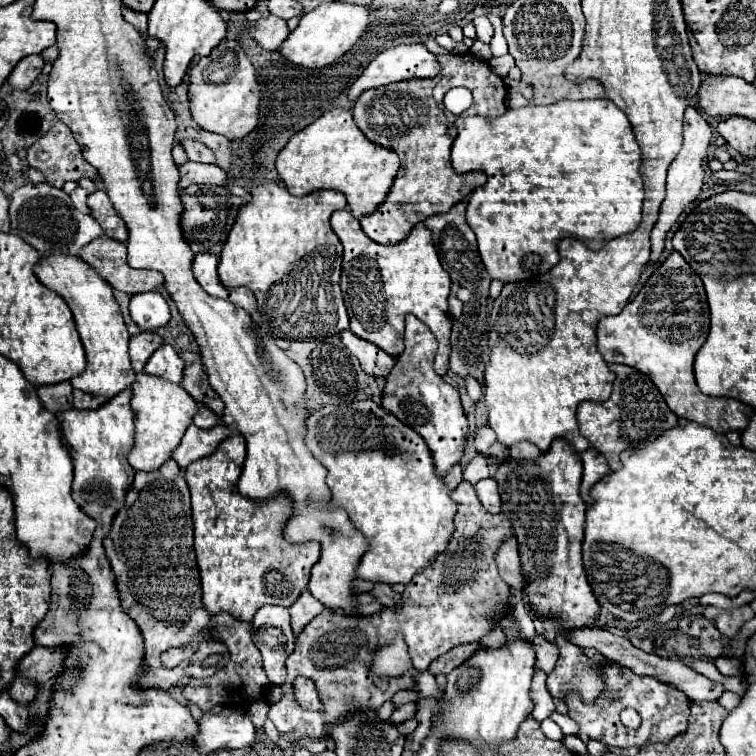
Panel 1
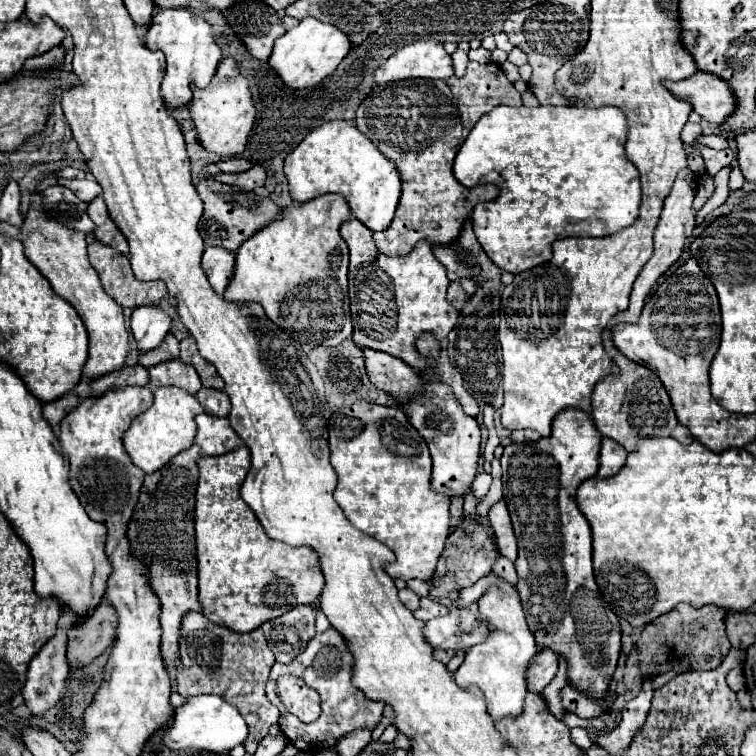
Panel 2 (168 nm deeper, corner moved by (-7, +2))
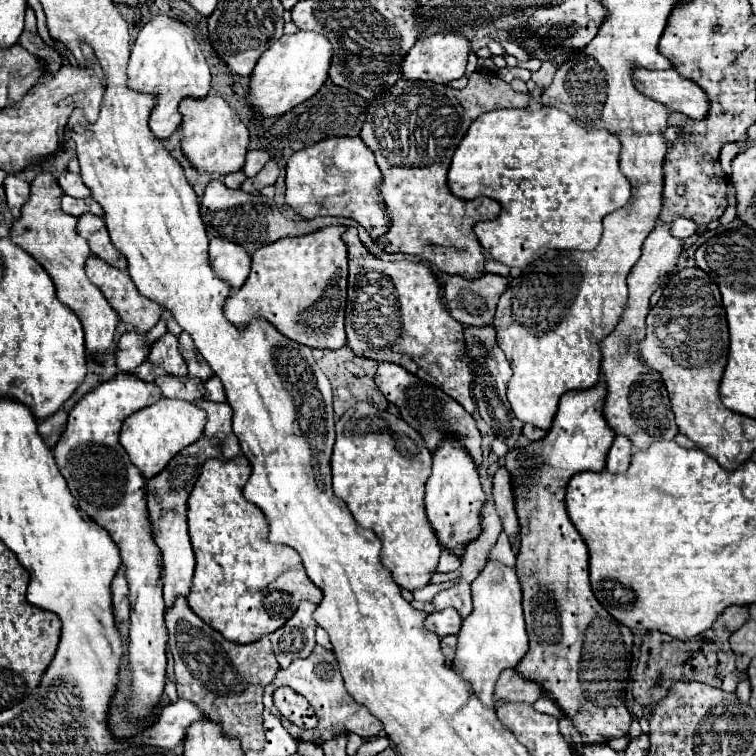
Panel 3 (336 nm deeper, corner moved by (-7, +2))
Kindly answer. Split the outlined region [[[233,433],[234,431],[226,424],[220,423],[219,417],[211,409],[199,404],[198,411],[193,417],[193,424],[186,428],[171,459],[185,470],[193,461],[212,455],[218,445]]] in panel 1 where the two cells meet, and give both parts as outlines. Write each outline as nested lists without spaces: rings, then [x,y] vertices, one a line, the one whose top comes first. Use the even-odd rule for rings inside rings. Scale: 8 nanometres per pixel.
[[[199,404],[198,411],[193,417],[193,424],[200,427],[200,429],[212,429],[214,425],[219,424],[220,419],[208,407]]]
[[[223,423],[214,425],[212,429],[200,429],[197,425],[190,424],[171,459],[185,470],[193,461],[212,455],[218,445],[233,433],[234,431]]]

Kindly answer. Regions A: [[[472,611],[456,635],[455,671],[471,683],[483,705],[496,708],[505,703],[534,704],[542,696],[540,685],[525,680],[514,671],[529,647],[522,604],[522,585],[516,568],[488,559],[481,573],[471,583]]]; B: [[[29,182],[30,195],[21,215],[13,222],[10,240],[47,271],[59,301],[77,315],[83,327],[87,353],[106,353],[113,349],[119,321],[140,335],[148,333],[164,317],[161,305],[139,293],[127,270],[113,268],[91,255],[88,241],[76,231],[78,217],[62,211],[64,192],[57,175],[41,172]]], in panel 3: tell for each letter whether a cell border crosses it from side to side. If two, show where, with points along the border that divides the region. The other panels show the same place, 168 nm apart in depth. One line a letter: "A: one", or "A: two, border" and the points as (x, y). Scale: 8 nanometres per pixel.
A: two, border (513, 668), (506, 668), (496, 679), (493, 695), (498, 705)
B: two, border (91, 255), (84, 263), (84, 273), (116, 312), (120, 320)

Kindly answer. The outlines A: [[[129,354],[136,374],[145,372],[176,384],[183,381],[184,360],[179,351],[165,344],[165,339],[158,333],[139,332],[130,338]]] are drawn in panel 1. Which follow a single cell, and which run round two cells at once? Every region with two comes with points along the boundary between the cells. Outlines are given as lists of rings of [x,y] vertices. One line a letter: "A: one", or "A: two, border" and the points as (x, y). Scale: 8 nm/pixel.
A: two, border (164, 344), (147, 359), (142, 369), (143, 371)

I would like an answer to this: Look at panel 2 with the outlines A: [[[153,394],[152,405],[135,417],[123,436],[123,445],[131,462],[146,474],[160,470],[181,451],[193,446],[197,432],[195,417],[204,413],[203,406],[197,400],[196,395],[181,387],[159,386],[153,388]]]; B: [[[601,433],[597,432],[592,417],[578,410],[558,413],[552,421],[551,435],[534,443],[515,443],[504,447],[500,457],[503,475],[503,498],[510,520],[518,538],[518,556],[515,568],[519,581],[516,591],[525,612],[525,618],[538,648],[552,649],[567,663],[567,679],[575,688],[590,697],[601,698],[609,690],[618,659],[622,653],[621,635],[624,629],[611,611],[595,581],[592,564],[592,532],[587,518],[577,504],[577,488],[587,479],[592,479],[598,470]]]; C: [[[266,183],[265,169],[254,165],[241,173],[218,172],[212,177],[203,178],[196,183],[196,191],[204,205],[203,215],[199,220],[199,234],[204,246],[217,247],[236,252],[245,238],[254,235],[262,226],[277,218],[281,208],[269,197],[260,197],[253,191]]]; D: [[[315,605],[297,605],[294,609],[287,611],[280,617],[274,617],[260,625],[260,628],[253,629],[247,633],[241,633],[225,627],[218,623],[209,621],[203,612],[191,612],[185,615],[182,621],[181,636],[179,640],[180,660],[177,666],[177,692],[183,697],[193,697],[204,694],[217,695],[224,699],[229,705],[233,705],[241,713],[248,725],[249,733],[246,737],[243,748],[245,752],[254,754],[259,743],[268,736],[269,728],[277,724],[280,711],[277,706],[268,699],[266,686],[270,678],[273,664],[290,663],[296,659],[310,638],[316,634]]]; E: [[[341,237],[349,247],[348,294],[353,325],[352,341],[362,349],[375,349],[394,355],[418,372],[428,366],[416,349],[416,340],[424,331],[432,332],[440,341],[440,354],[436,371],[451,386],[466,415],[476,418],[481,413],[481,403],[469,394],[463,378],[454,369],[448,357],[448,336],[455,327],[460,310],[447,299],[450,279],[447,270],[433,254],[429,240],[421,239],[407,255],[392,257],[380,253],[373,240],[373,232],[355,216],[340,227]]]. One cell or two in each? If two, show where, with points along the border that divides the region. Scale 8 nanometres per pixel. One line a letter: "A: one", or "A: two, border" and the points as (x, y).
A: one
B: one
C: two, border (209, 177), (231, 185), (252, 192)
D: two, border (260, 627), (266, 640), (266, 645), (273, 653), (276, 661)
E: one

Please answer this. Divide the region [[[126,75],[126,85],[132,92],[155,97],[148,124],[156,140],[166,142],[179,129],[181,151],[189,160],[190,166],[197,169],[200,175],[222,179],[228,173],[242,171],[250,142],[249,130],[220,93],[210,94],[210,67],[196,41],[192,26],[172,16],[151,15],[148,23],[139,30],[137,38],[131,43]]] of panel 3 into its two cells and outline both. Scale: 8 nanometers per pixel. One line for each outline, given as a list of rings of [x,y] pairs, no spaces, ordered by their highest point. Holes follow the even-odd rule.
[[[164,14],[151,15],[148,23],[139,30],[137,38],[131,43],[126,75],[126,85],[132,92],[155,97],[148,124],[156,140],[164,142],[180,128],[181,101],[186,98],[201,100],[208,97],[212,88],[210,67],[196,41],[192,26]]]
[[[220,93],[208,94],[201,100],[186,98],[179,104],[179,113],[182,118],[180,147],[190,166],[200,175],[219,179],[228,173],[242,171],[250,142],[249,130]]]

